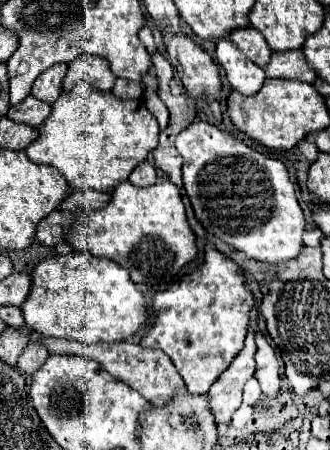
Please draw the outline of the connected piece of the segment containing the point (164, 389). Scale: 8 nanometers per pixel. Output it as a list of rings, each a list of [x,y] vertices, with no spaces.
[[[32,336],[32,340],[46,342],[46,348],[48,348],[50,354],[80,354],[80,356],[90,356],[90,358],[98,360],[114,378],[130,384],[152,406],[166,406],[166,402],[174,394],[174,390],[186,388],[182,384],[182,378],[176,372],[174,364],[160,350],[148,350],[148,348],[142,348],[140,344],[132,344],[132,342],[114,342],[114,344],[102,344],[100,342],[100,344],[88,346],[88,344],[80,344],[80,342],[74,342],[74,340],[60,340],[60,338],[54,340],[54,338],[42,338],[42,336]]]

